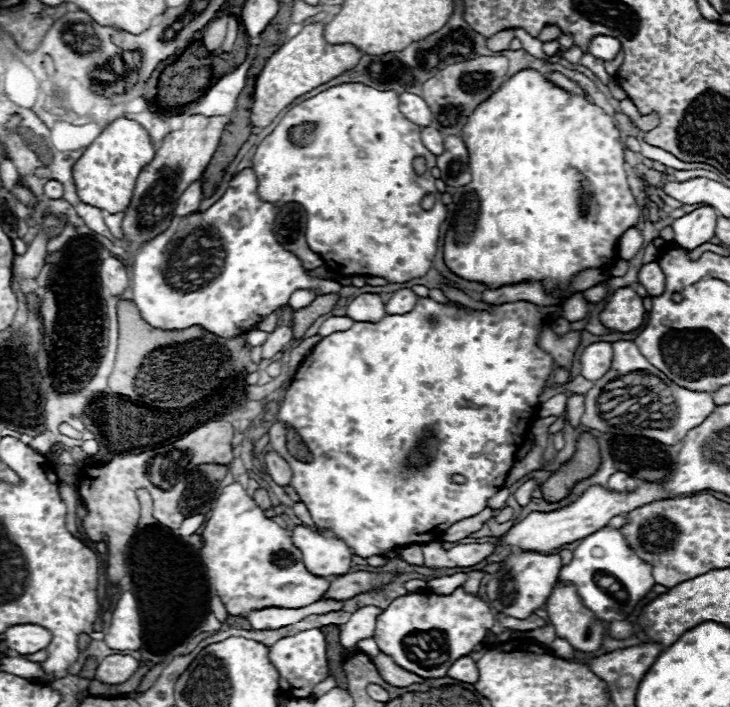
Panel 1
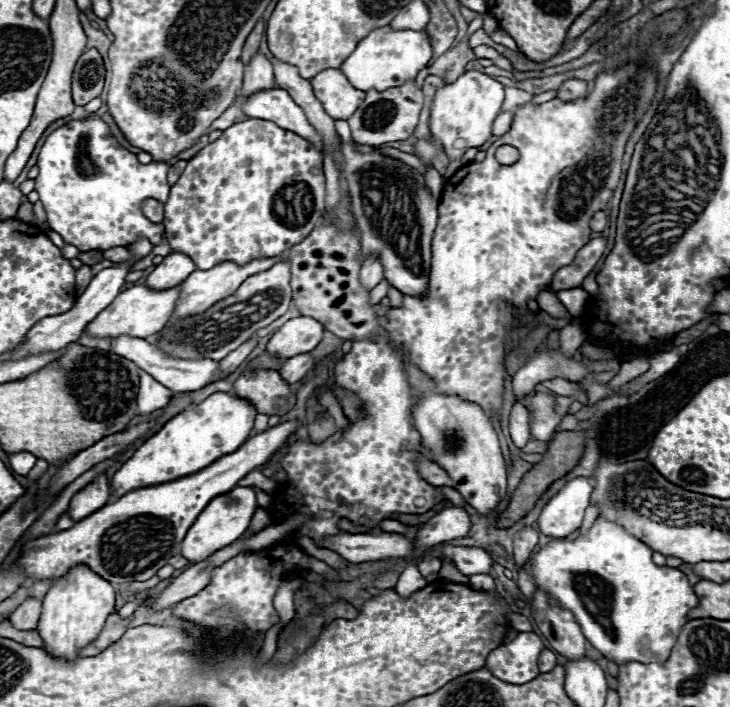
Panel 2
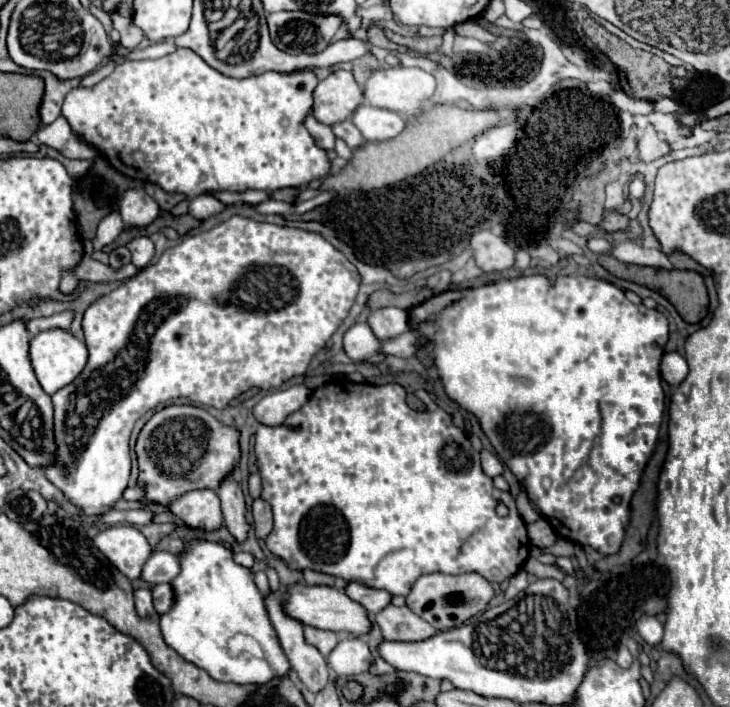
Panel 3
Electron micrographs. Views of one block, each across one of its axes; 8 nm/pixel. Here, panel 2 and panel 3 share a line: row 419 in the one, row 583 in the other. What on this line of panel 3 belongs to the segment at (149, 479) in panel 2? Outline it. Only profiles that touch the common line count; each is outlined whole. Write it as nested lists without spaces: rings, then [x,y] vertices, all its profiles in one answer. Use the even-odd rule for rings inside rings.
[[[194,540],[180,556],[180,566],[182,566],[180,574],[172,580],[172,588],[176,594],[176,606],[168,614],[160,616],[160,628],[162,628],[166,644],[174,648],[184,660],[206,670],[218,682],[232,682],[232,684],[242,686],[242,684],[266,684],[274,678],[278,680],[288,678],[292,672],[290,662],[278,642],[272,622],[268,620],[268,612],[264,608],[262,594],[254,584],[252,572],[244,566],[238,566],[228,548],[224,548],[222,544],[206,542],[206,540]],[[234,634],[246,634],[254,638],[254,642],[260,646],[260,658],[248,652],[242,652],[240,656],[232,656],[228,652],[228,640]]]

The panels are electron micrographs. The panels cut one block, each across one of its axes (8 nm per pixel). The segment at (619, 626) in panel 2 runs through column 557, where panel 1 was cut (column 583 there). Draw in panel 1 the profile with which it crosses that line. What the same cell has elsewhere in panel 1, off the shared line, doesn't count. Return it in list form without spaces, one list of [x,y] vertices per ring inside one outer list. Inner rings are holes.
[[[608,526],[582,538],[580,546],[574,550],[572,562],[560,570],[560,578],[574,582],[584,606],[596,612],[596,618],[606,622],[626,620],[634,606],[654,586],[650,566],[630,550],[626,538],[618,528]]]

